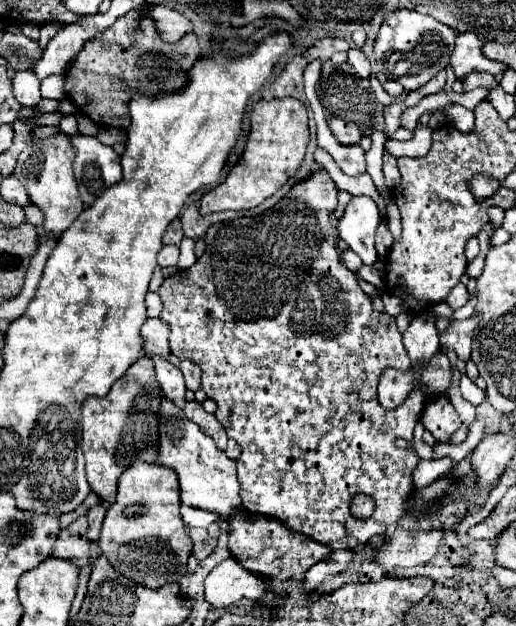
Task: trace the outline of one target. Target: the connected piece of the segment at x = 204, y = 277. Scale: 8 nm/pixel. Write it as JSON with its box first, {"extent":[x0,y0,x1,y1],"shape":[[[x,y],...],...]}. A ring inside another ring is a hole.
{"extent":[159,169,425,549],"shape":[[[317,169],[311,173],[307,179],[299,181],[293,185],[293,189],[279,201],[275,203],[269,211],[257,215],[257,217],[239,217],[233,221],[225,223],[215,223],[209,227],[205,235],[205,253],[203,257],[197,259],[197,263],[185,271],[177,271],[175,275],[167,277],[159,289],[159,297],[163,301],[163,311],[159,319],[169,325],[169,349],[175,357],[179,359],[191,359],[195,361],[201,371],[201,389],[207,393],[209,399],[217,403],[215,417],[221,421],[221,425],[227,431],[229,439],[235,439],[243,453],[237,459],[237,473],[239,473],[239,483],[241,483],[241,501],[243,507],[251,513],[259,513],[271,519],[281,521],[287,525],[287,529],[301,533],[317,543],[323,543],[331,549],[355,549],[359,545],[367,545],[371,537],[383,535],[389,525],[397,523],[403,515],[405,501],[413,493],[413,479],[411,473],[417,467],[419,457],[415,455],[413,449],[397,449],[395,441],[397,439],[413,439],[413,429],[417,425],[417,419],[421,417],[421,411],[425,407],[425,397],[421,391],[413,391],[407,401],[393,409],[385,411],[379,401],[377,401],[377,383],[379,375],[385,367],[397,367],[397,369],[409,369],[411,361],[407,357],[407,351],[401,343],[401,331],[397,329],[395,317],[387,313],[379,313],[373,309],[371,299],[363,293],[359,287],[359,281],[355,273],[347,269],[347,265],[341,259],[341,251],[337,247],[339,235],[337,235],[337,217],[335,217],[335,207],[337,207],[337,187],[329,173],[325,169]],[[365,493],[375,499],[377,507],[369,519],[355,519],[349,513],[349,503],[355,495]]]}

